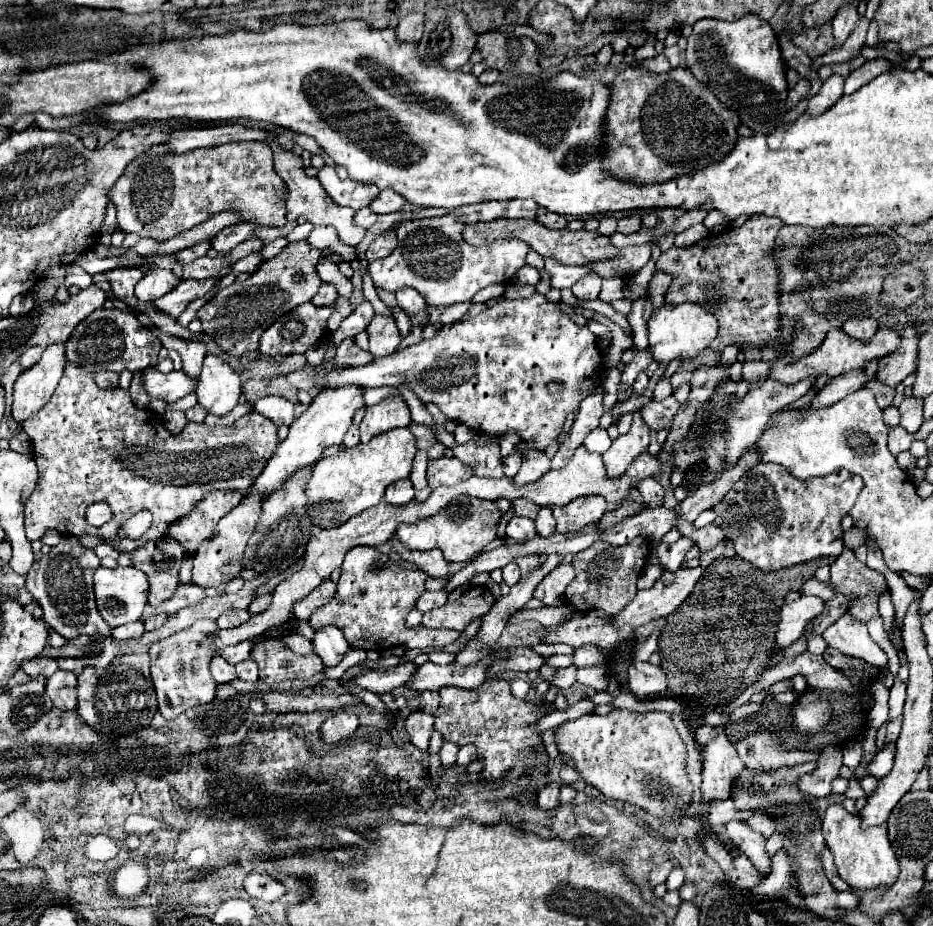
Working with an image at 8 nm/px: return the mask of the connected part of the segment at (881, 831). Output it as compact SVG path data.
M831 804L823 816L823 834L825 844L835 856L835 866L839 876L855 888L859 894L893 884L899 876L899 862L887 838L887 824L871 826L867 830L861 828L861 816L849 814L841 804Z

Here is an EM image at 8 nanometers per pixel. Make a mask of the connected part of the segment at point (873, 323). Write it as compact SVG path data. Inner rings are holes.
M851 318L843 324L843 332L849 336L855 336L857 340L869 340L875 334L875 328L879 326L879 322L875 318Z

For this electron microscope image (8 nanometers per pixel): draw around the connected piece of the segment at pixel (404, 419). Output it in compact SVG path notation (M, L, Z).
M389 396L381 400L375 406L369 406L365 412L365 418L359 426L361 430L361 442L369 442L373 436L393 430L393 428L403 428L411 424L411 412L409 406L401 396Z

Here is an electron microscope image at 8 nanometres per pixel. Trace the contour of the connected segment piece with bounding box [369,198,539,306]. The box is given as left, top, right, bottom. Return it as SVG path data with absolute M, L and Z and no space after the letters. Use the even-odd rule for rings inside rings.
M491 200L463 206L441 218L423 218L403 222L397 228L399 246L391 256L369 262L369 274L377 290L397 292L399 288L415 288L431 306L451 306L471 300L481 288L495 282L509 282L511 276L525 265L530 247L521 240L495 240L487 246L471 246L461 238L459 228L469 222L493 218L535 218L537 204L533 200Z

